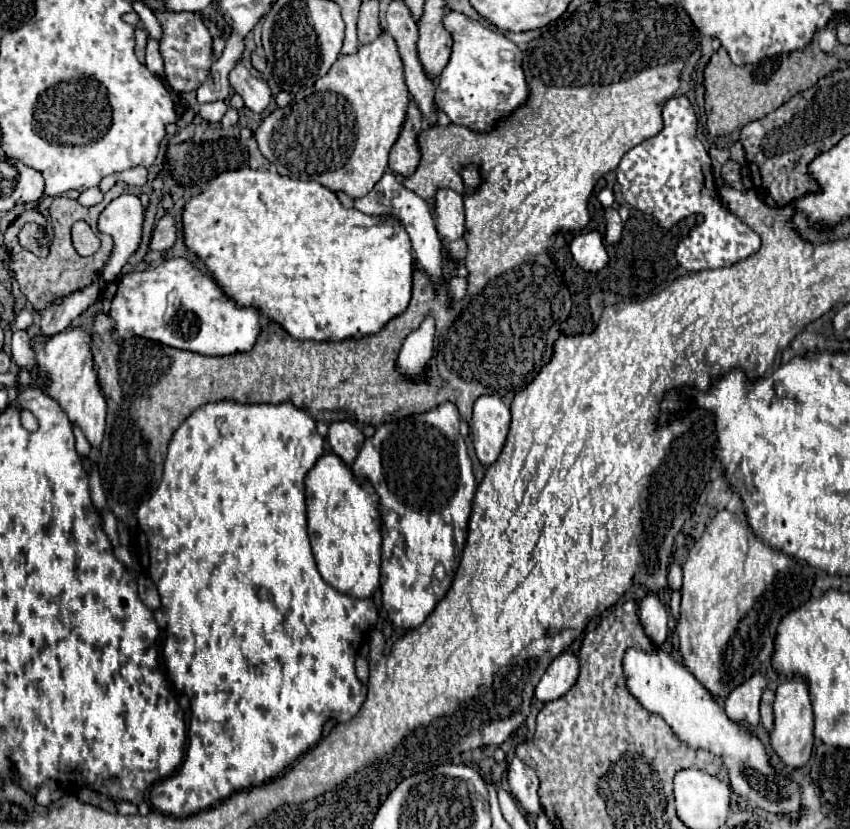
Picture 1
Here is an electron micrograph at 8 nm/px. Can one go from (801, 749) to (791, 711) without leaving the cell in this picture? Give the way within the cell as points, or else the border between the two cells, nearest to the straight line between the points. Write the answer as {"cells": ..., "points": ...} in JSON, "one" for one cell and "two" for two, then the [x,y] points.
{"cells":"one","points":[[791,731]]}

